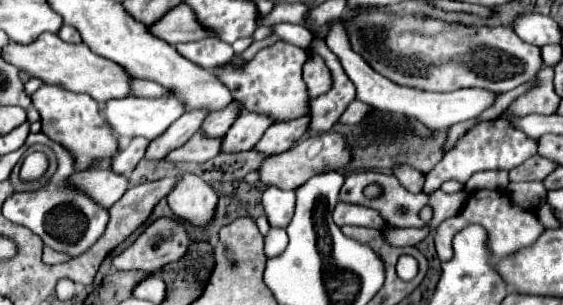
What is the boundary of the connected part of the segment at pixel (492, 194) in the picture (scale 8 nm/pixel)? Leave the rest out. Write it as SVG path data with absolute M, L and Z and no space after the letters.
M475 191L469 195L469 201L465 203L463 211L457 213L455 217L451 219L445 219L439 227L437 227L437 233L435 233L435 251L437 251L437 257L439 261L449 261L453 257L453 247L451 247L451 239L457 231L461 231L463 227L471 225L471 223L477 223L481 227L485 227L487 231L487 247L489 247L489 253L493 259L503 259L507 255L513 255L517 253L519 249L527 247L527 245L533 245L535 239L541 235L543 231L543 225L537 221L537 217L529 211L521 211L517 205L513 205L507 195L503 195L503 191Z

